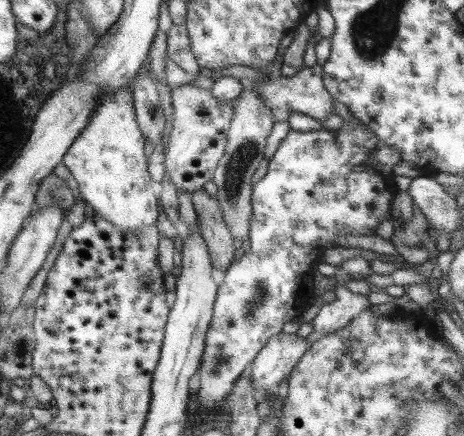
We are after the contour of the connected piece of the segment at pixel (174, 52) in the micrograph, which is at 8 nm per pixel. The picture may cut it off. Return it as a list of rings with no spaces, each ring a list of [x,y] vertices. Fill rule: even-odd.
[[[173,25],[167,32],[166,57],[174,64],[177,64],[181,71],[193,77],[195,82],[200,82],[200,68],[196,64],[191,47],[189,46],[188,35],[183,25]]]

